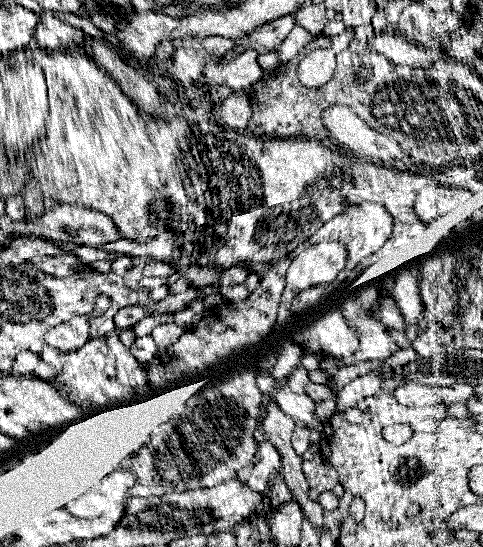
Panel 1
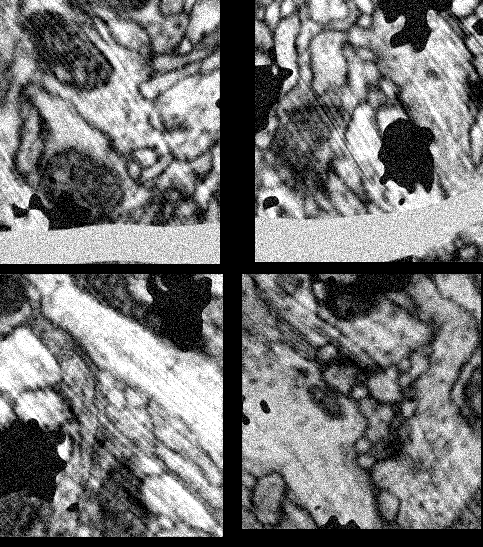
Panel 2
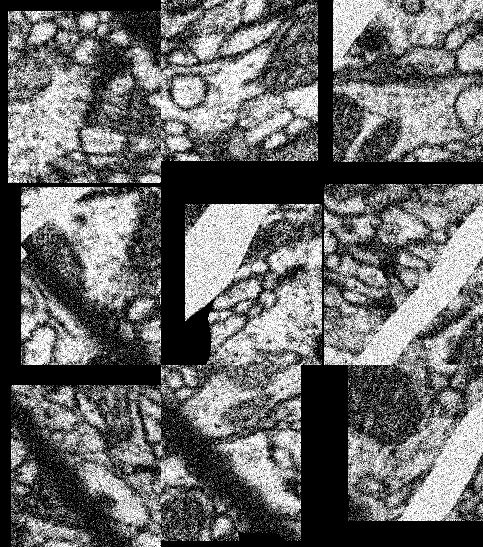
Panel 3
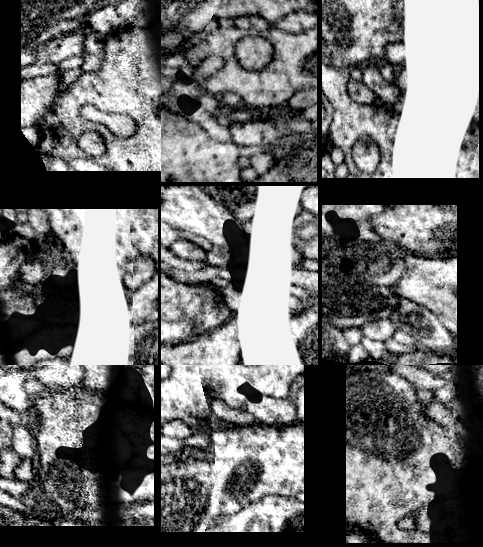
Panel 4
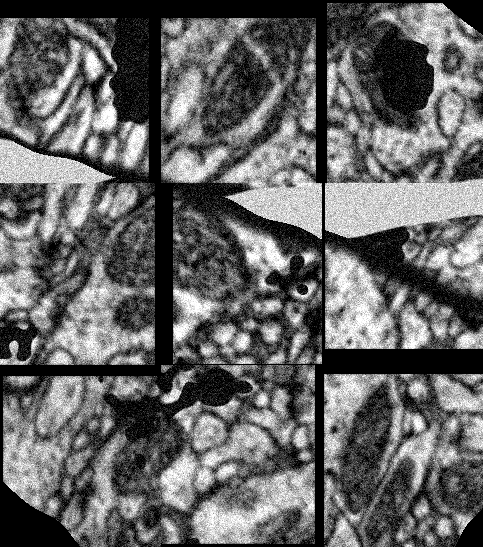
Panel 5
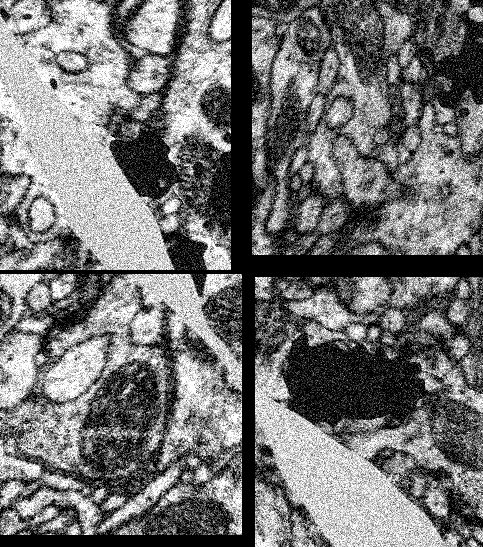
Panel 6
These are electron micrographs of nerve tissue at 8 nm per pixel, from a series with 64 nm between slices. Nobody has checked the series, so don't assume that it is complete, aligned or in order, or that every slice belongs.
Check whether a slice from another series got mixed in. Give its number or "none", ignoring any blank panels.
2

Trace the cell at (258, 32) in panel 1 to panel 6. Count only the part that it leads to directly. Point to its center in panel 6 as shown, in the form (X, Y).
(61, 287)

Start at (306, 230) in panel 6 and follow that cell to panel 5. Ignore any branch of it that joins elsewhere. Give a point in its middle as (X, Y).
(271, 330)

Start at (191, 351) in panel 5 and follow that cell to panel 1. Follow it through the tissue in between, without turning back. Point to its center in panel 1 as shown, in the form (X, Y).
(87, 255)

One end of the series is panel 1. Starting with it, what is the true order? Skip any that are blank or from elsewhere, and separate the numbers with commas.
1, 5, 3, 4, 6

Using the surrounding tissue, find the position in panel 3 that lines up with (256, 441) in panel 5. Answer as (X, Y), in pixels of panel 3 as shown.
(235, 154)

